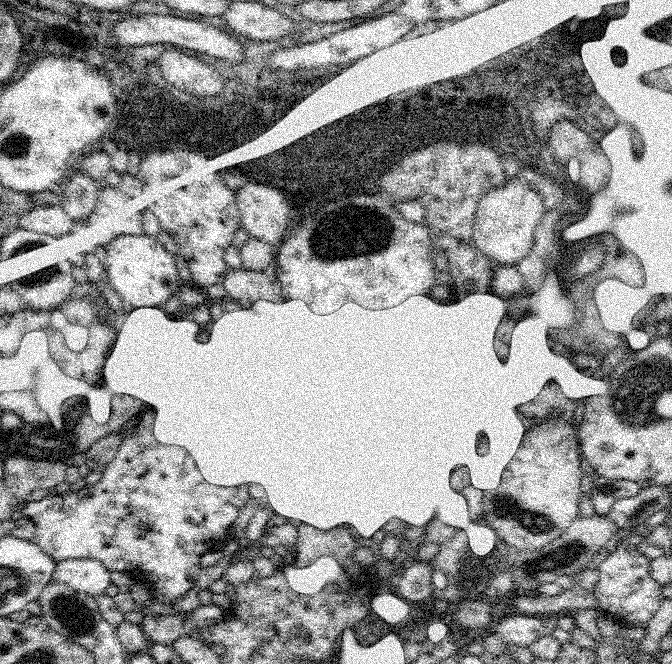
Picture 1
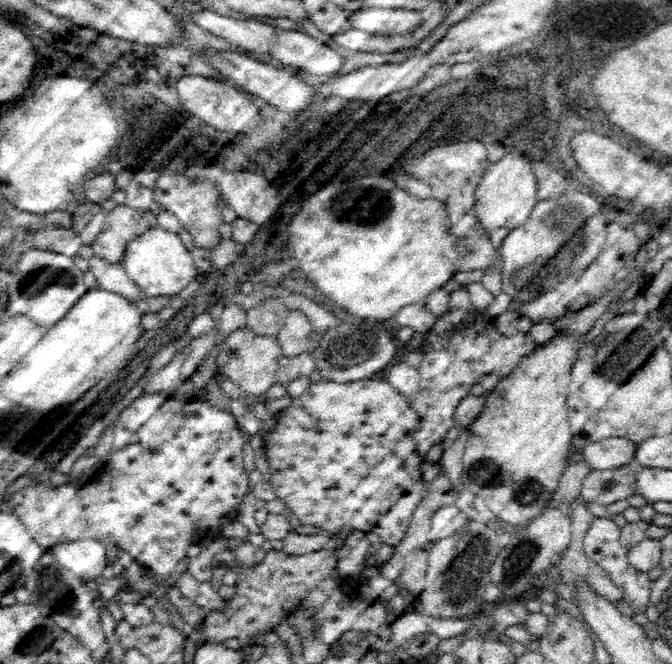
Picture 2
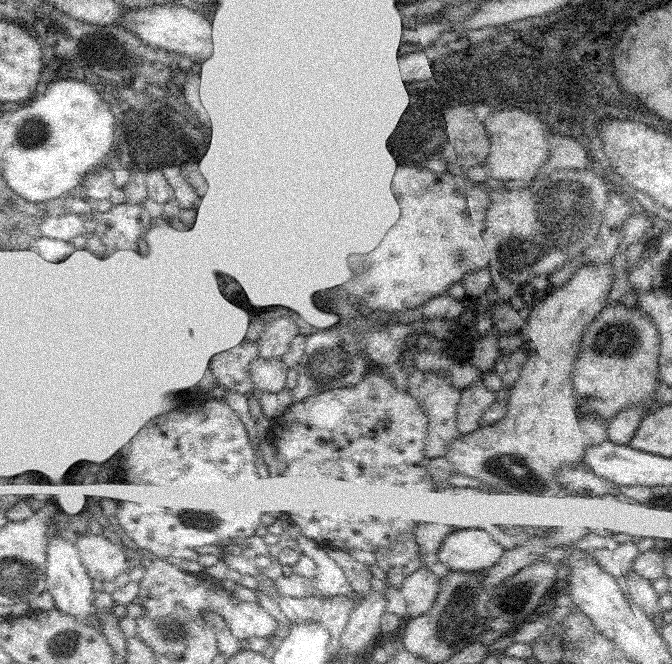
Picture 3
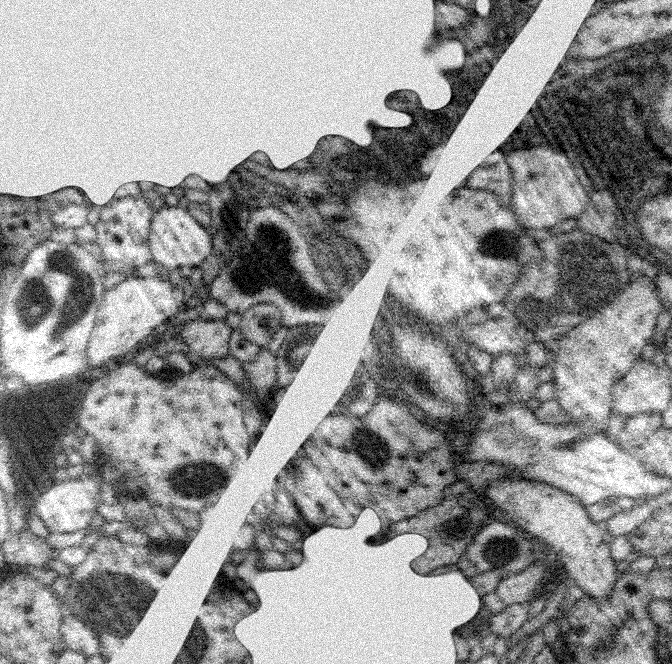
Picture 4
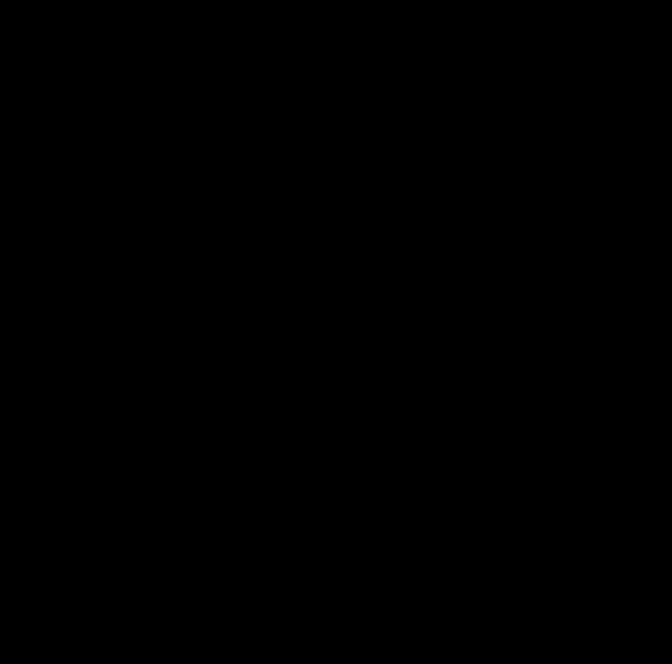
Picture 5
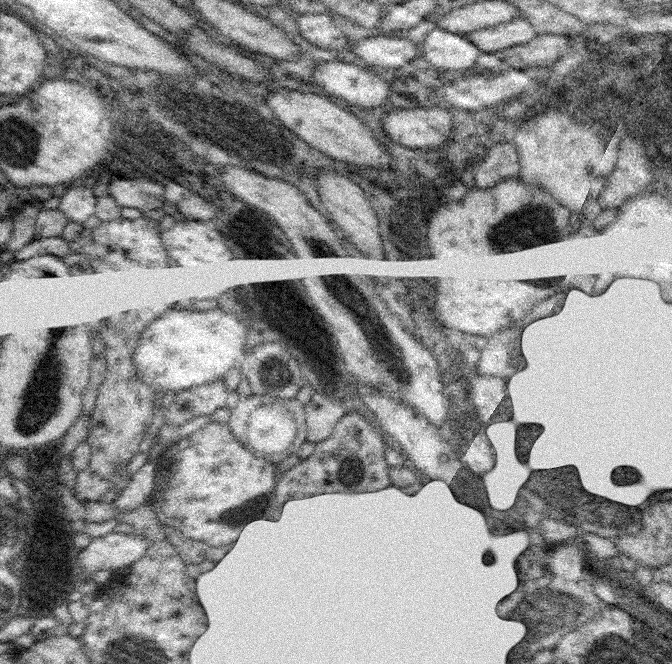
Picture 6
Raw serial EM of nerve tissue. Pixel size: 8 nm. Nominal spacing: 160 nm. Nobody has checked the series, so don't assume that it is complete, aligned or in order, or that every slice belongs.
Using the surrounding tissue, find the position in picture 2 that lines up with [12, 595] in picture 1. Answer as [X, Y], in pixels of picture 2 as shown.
[4, 584]

